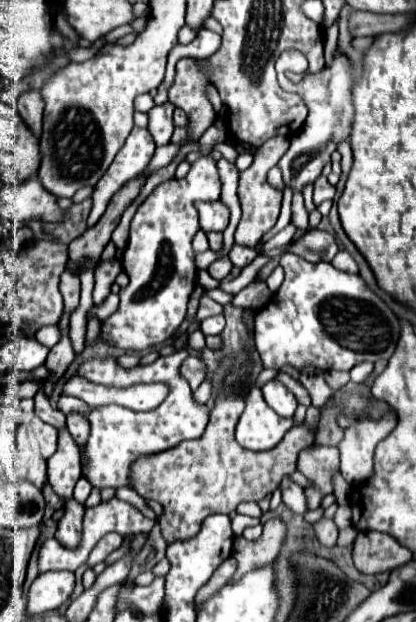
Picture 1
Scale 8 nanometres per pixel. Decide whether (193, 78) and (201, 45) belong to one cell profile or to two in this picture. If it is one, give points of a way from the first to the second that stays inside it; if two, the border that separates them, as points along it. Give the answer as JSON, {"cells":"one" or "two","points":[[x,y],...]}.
{"cells":"two","points":[[168,102],[168,88],[171,87],[172,82],[175,81],[175,73],[177,73],[177,63],[184,58],[197,59],[200,62]]}

